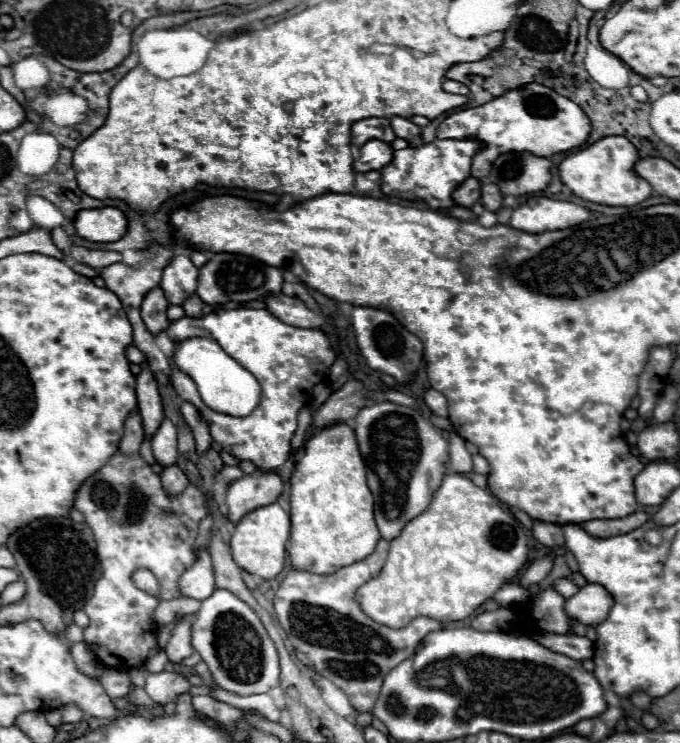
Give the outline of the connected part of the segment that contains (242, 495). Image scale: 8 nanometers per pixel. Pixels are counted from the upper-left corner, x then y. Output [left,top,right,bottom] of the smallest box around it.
[226,472,282,524]

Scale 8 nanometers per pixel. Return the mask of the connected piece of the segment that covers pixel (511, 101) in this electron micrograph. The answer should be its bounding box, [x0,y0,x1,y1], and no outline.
[438,84,590,180]

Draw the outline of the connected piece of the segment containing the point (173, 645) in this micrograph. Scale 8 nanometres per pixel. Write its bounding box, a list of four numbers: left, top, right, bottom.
[164,616,194,664]

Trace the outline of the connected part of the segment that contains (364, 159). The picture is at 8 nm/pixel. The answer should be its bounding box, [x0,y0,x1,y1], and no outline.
[352,140,392,172]

